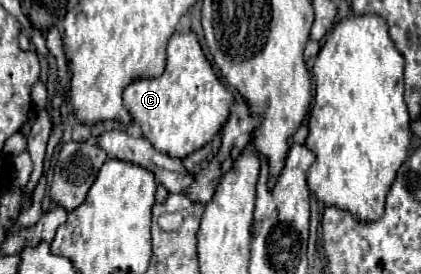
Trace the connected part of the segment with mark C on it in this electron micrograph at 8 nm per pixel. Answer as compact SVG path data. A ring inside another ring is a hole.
M184 32L170 38L166 70L160 78L138 80L124 90L124 106L142 128L142 136L158 150L172 158L186 158L200 146L208 144L228 120L232 94L216 78L212 64L206 60L196 34Z

